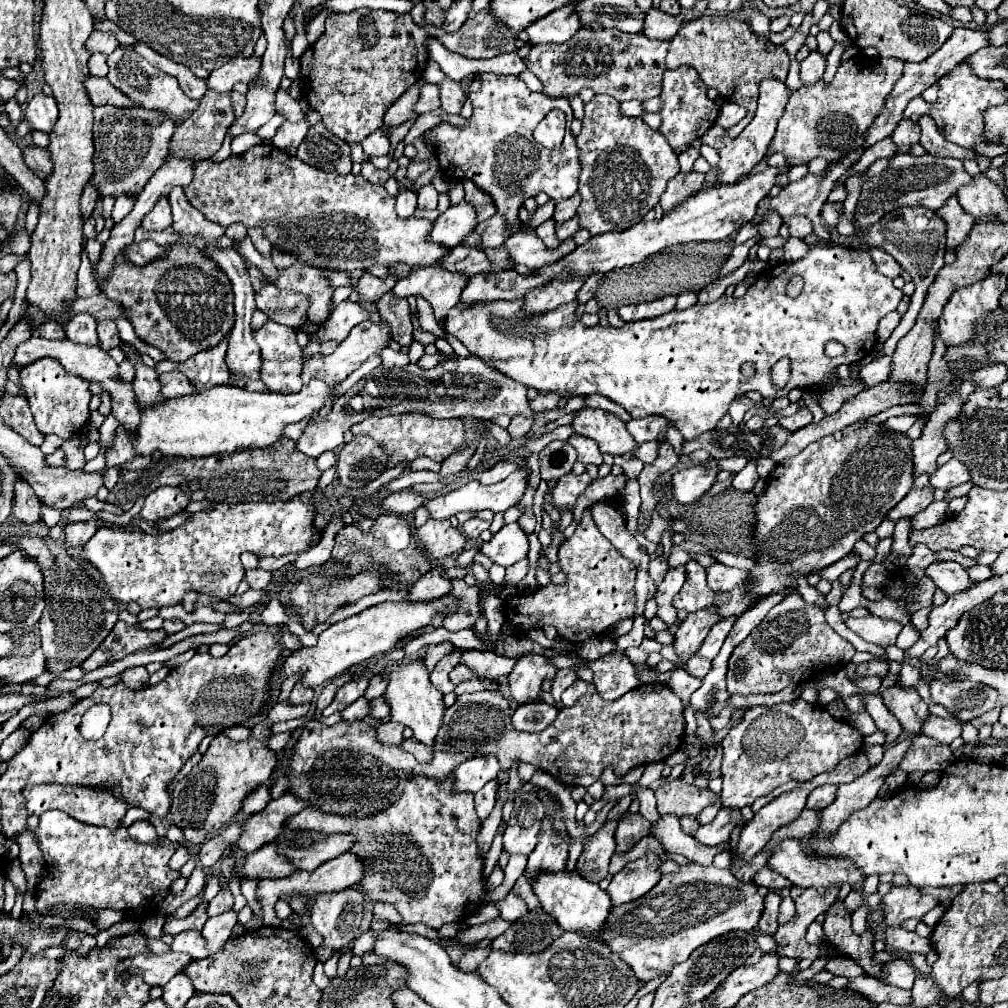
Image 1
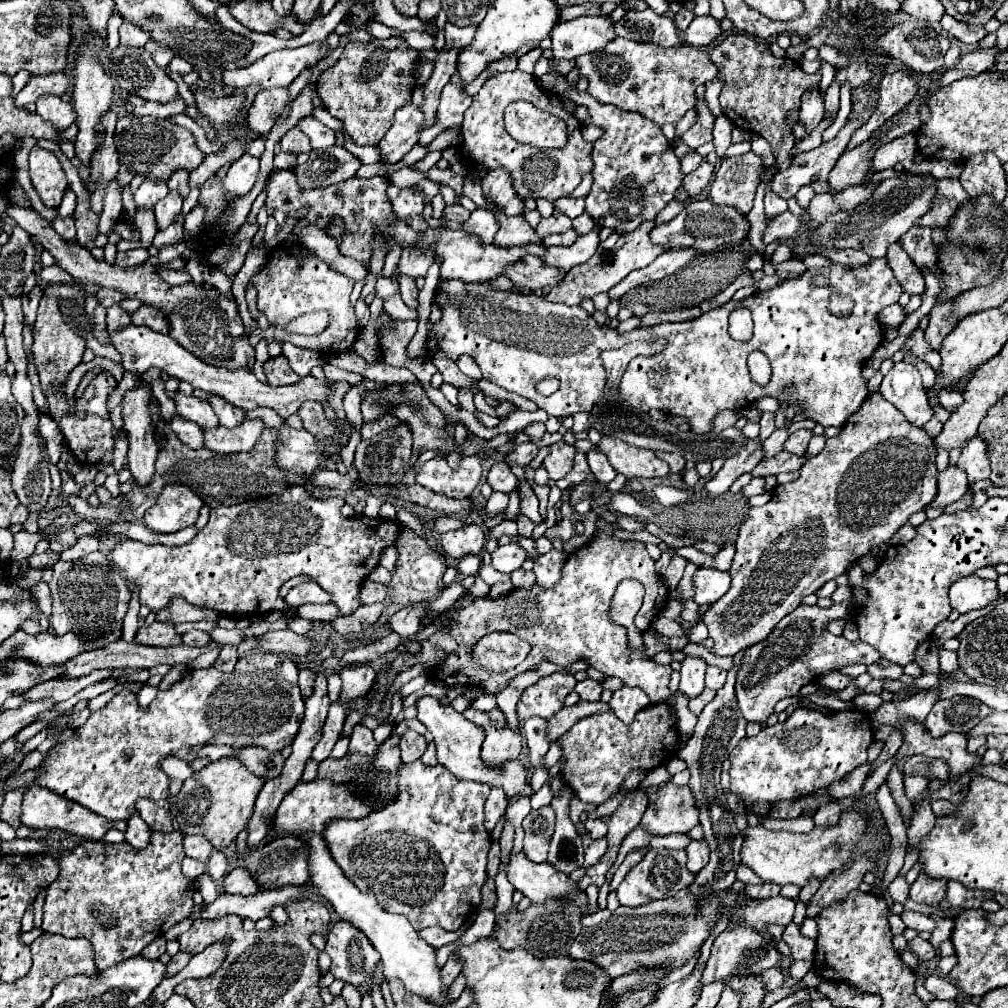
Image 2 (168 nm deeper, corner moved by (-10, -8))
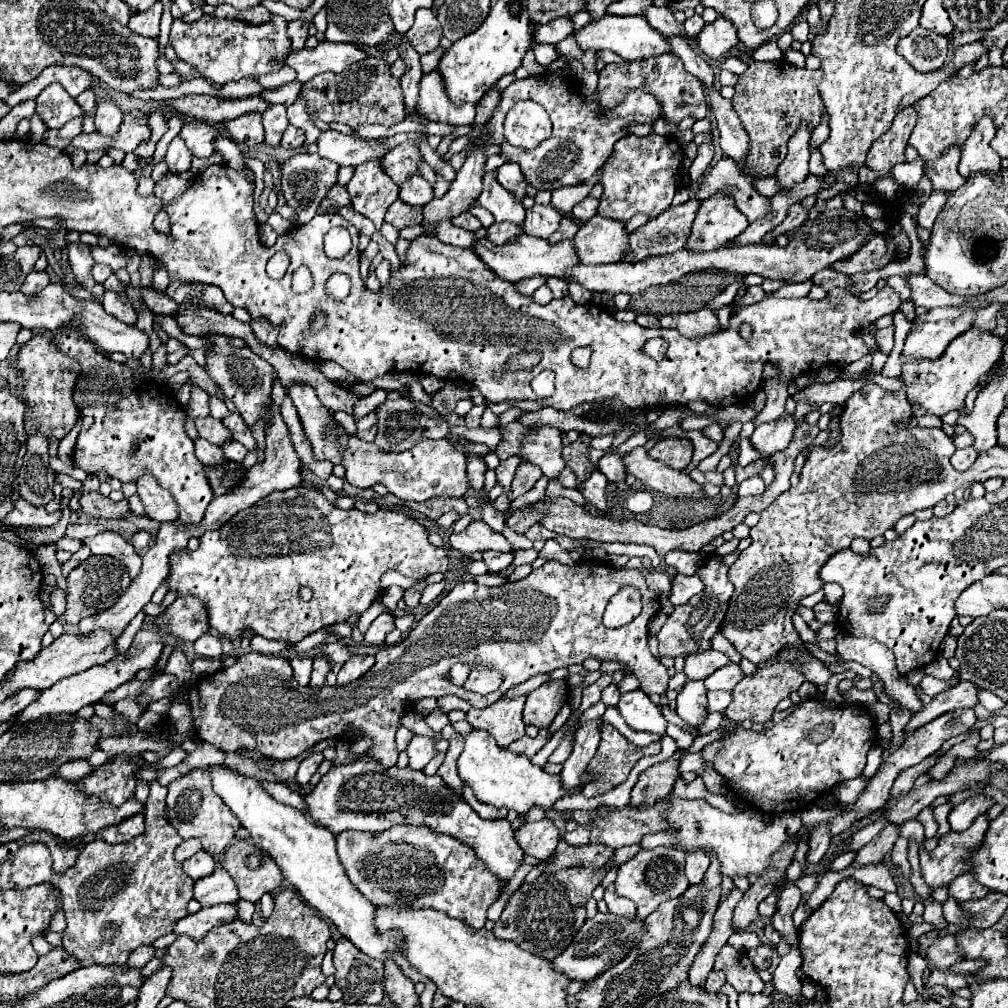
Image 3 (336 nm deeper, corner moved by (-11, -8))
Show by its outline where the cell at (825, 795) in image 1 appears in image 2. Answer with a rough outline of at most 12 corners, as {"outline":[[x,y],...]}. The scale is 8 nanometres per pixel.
{"outline":[[826,802],[814,812],[816,826],[838,822],[842,806]]}

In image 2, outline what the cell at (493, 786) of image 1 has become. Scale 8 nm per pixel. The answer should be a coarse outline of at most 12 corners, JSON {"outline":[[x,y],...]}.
{"outline":[[492,788],[484,804],[484,826],[488,832],[506,810],[506,794]]}

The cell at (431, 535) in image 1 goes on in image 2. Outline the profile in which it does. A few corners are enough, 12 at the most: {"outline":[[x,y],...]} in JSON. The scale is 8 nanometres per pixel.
{"outline":[[464,526],[440,536],[450,558],[482,552],[480,526]]}

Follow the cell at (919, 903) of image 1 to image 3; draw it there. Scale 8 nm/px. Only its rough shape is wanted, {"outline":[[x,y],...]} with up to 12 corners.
{"outline":[[981,814],[965,832],[949,832],[935,850],[919,850],[931,888],[969,870],[989,828]]}

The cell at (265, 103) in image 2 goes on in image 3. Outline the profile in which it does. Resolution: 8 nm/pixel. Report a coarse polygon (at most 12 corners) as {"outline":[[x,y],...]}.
{"outline":[[271,104],[263,112],[265,144],[279,146],[289,126],[285,106]]}

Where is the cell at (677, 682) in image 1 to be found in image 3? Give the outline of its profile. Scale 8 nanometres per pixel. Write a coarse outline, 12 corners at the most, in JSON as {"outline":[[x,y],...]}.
{"outline":[[709,692],[709,712],[723,712],[731,692]]}

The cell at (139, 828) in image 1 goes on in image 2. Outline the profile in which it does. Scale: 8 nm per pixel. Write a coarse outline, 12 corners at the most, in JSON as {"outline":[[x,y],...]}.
{"outline":[[140,816],[128,820],[126,842],[134,848],[150,844],[152,830]]}

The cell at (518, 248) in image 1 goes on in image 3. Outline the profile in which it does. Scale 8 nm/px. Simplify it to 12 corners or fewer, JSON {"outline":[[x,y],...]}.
{"outline":[[593,216],[575,234],[583,264],[619,262],[625,222]]}

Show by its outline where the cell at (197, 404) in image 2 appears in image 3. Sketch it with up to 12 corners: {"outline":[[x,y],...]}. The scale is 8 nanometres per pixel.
{"outline":[[211,416],[197,418],[199,436],[215,446],[227,444],[231,432]]}

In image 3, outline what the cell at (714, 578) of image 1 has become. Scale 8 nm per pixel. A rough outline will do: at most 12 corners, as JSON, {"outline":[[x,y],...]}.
{"outline":[[677,574],[671,584],[669,602],[687,604],[691,596],[703,590],[697,574]]}

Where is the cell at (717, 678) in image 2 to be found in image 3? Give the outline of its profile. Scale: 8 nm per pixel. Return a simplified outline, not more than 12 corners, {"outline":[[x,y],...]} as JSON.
{"outline":[[727,664],[705,678],[707,690],[733,690],[745,674]]}

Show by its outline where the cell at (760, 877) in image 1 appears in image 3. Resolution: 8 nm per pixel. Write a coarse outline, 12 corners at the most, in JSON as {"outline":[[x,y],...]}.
{"outline":[[779,894],[771,896],[759,904],[759,916],[771,918],[775,914]]}

